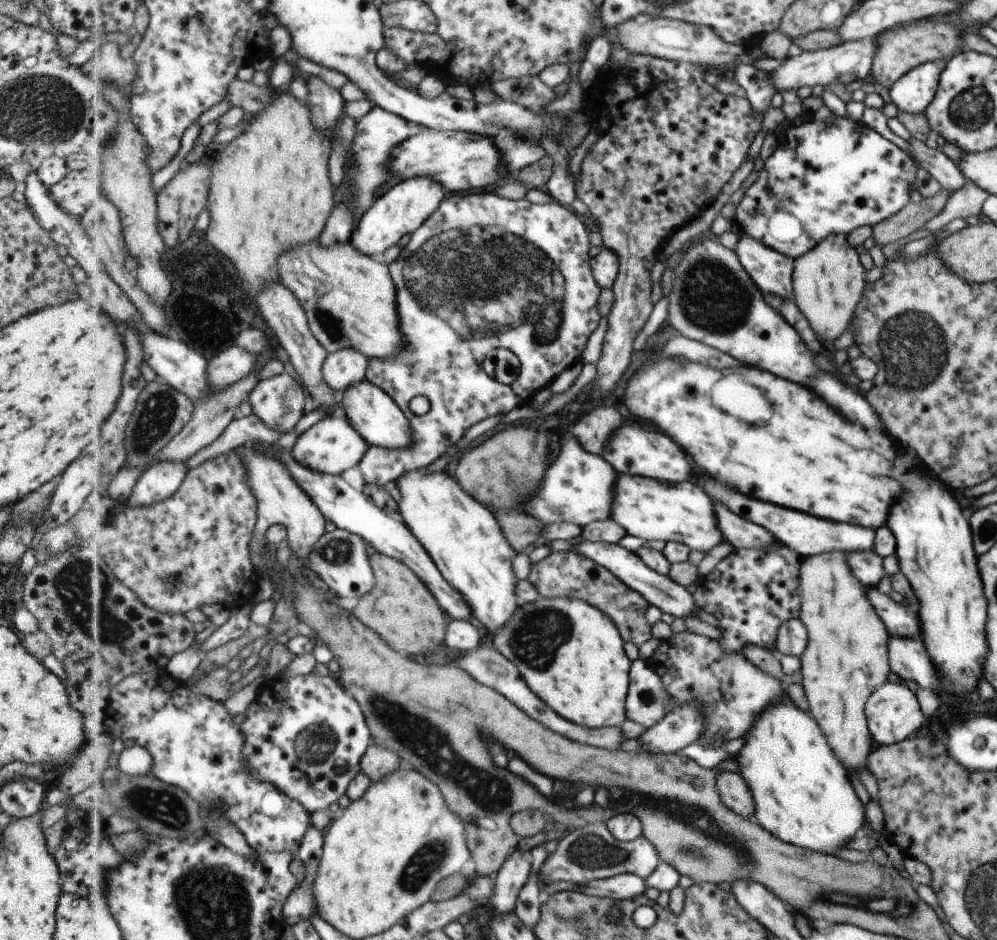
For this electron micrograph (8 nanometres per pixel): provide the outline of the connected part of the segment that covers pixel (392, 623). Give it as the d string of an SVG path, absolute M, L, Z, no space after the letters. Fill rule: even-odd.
M376 551L370 556L371 564L377 578L377 586L369 594L361 597L353 609L355 616L379 632L391 648L407 654L423 654L427 650L435 650L445 640L450 626L444 608L423 584L420 576L403 561ZM425 618L425 620L417 620Z

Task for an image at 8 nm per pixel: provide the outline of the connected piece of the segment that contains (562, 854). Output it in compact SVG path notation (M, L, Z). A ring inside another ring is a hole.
M591 823L575 829L558 841L558 850L547 856L537 873L537 884L541 887L549 882L569 880L579 886L625 873L635 873L648 879L661 861L653 840L641 836L632 841L620 841L608 829L608 823Z

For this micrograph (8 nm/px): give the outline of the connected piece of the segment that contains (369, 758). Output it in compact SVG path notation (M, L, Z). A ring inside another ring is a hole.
M371 744L366 755L362 758L362 772L372 782L386 779L387 775L394 775L395 771L403 765L401 757L391 749Z

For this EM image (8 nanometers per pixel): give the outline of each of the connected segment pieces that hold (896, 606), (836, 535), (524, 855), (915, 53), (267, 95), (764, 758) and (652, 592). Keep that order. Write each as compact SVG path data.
M865 587L865 590L869 602L892 635L903 638L919 637L919 626L913 612L901 607L899 603L892 602L887 595L879 593L876 587Z
M703 474L701 475L705 478L703 488L705 488L715 503L724 504L735 514L754 522L765 530L768 530L779 543L785 545L788 549L791 549L796 553L799 552L798 556L801 559L813 556L813 554L821 554L821 552L833 552L833 550L839 550L839 552L843 553L850 553L853 551L872 551L874 546L874 530L865 530L865 528L851 526L851 524L837 524L837 522L821 520L821 518L815 518L815 516L809 516L809 514L803 514L803 512L797 512L797 510L789 510L789 508L781 508L781 506L775 506L775 504L767 504L767 502L761 502L761 500L755 500L755 498L743 496L741 491L737 492L735 488L725 486L725 483L721 484L721 482L713 480L713 478L707 478L707 476L703 476Z
M524 845L510 854L498 872L491 908L501 914L513 913L521 888L531 876L531 857Z
M919 20L887 29L876 36L878 51L874 54L873 63L870 66L870 76L879 86L889 90L906 72L913 70L921 63L936 60L947 61L947 58L951 58L951 54L959 48L959 35L963 31L957 26L951 26L951 23L929 20Z
M235 80L231 86L229 86L226 92L226 98L230 101L232 106L241 107L245 112L249 112L251 115L258 115L265 107L269 107L271 101L274 99L273 94L275 91L270 86L256 86L251 81Z
M788 698L769 706L759 715L754 727L745 736L745 742L733 766L739 770L749 785L755 799L754 816L759 826L787 844L797 844L807 850L831 854L841 848L849 838L859 834L863 822L863 806L857 800L843 766L831 752L823 734L813 718L793 706Z
M580 537L581 542L574 546L572 550L583 553L588 559L598 562L605 568L610 569L622 581L626 582L632 589L642 593L651 605L655 605L663 612L669 613L677 618L689 618L697 612L698 606L694 599L694 594L691 594L687 588L675 582L669 575L662 575L655 572L655 569L649 568L643 559L636 553L619 546L618 543L593 542Z

